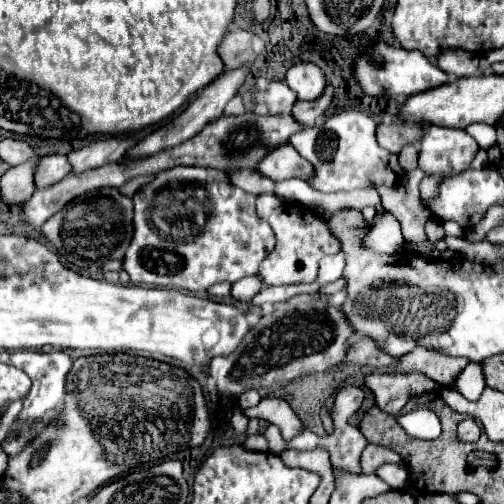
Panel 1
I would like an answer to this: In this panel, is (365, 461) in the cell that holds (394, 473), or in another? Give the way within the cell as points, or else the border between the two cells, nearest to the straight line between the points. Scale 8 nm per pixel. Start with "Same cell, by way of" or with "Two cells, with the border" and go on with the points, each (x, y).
Two cells, with the border (376, 473), (376, 470), (378, 470), (378, 468), (382, 466), (382, 464), (404, 462)

